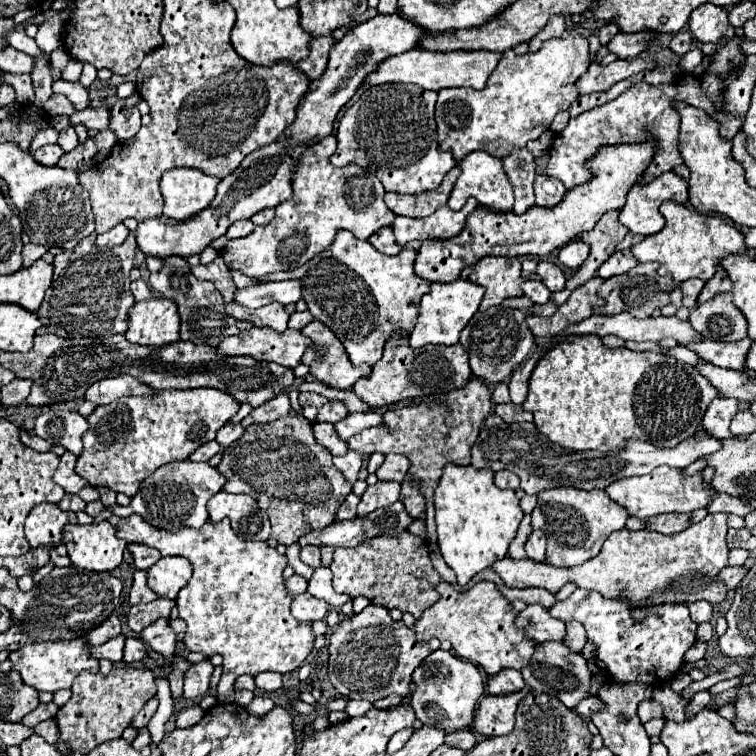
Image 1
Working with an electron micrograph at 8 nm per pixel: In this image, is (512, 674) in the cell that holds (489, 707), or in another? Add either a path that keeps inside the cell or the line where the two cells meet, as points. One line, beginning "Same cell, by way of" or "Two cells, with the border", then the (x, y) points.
Two cells, with the border (487, 693), (489, 695), (494, 696), (503, 696), (510, 695), (511, 693), (516, 693), (517, 691), (527, 690)

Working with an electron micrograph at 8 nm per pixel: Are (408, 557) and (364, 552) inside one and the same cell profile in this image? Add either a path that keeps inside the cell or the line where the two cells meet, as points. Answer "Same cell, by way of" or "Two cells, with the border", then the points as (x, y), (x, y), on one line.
Same cell, by way of (386, 554)

